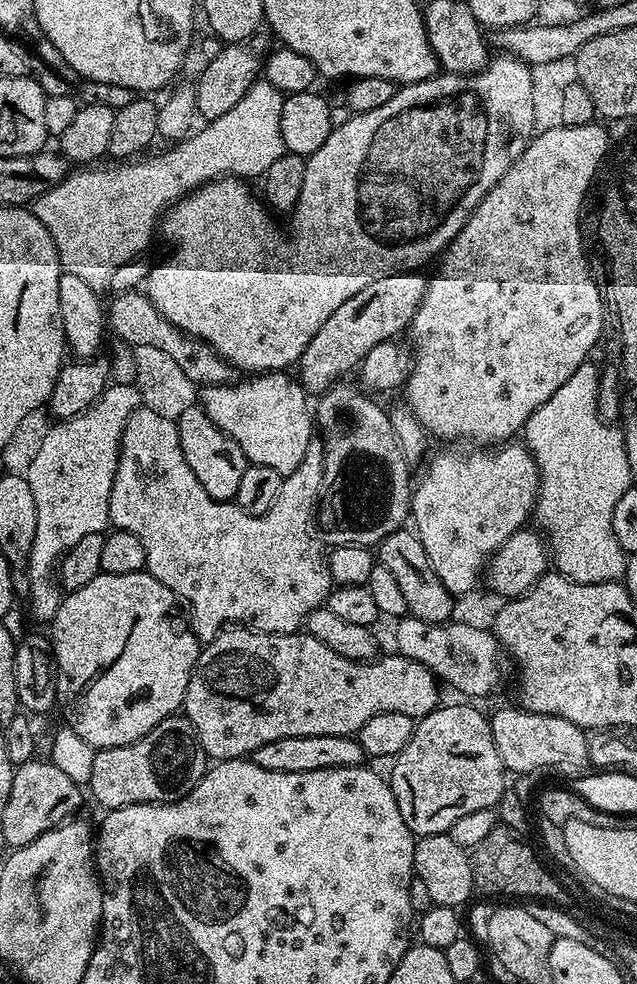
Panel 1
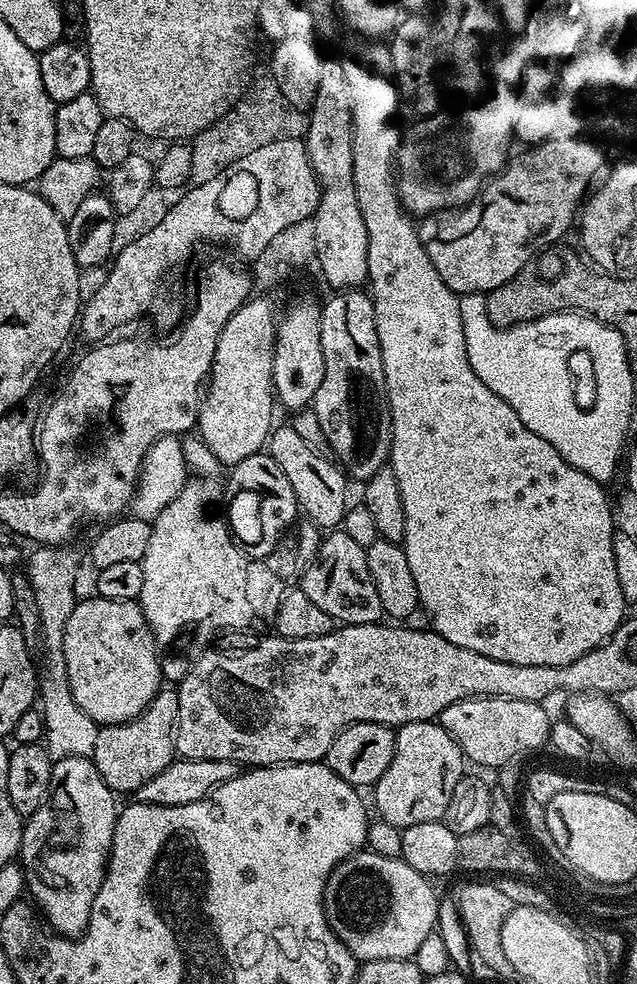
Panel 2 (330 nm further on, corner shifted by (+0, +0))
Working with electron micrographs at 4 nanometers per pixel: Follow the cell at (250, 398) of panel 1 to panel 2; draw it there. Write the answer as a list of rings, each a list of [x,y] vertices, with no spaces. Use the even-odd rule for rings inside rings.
[[[291,426],[273,427],[272,434],[268,437],[266,451],[274,458],[274,462],[278,462],[282,474],[286,474],[286,482],[290,482],[290,490],[294,490],[299,511],[303,515],[305,512],[308,515],[305,517],[321,530],[339,529],[350,507],[350,499],[348,500],[350,480],[339,463],[315,452]]]

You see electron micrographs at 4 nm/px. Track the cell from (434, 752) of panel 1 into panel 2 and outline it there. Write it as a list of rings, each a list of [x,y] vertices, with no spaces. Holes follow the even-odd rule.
[[[431,720],[399,725],[395,733],[394,758],[374,785],[379,819],[401,830],[418,822],[443,821],[450,794],[454,794],[454,786],[466,772],[464,751],[440,723]]]

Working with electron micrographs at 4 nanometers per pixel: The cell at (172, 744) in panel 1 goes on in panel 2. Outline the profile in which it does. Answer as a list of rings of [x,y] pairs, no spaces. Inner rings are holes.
[[[164,686],[148,703],[146,710],[125,724],[105,724],[94,742],[94,754],[90,759],[102,774],[102,782],[112,788],[113,793],[135,794],[154,774],[162,774],[176,755],[176,719],[178,718],[178,691]]]

